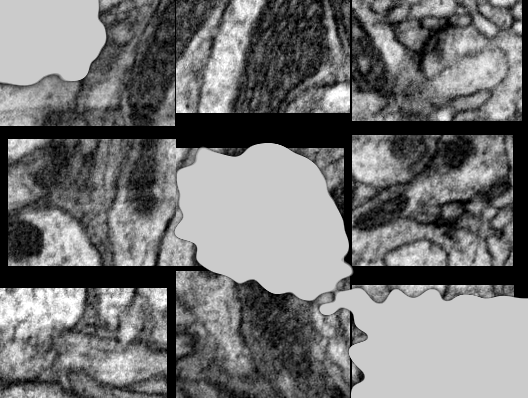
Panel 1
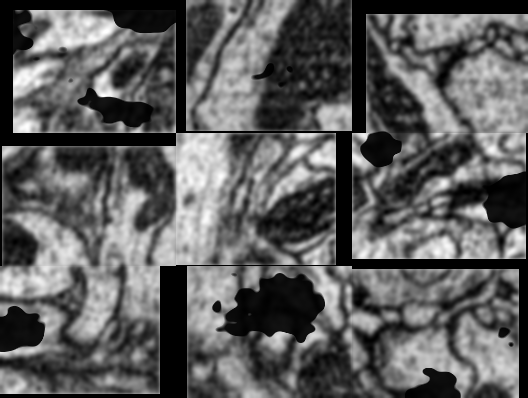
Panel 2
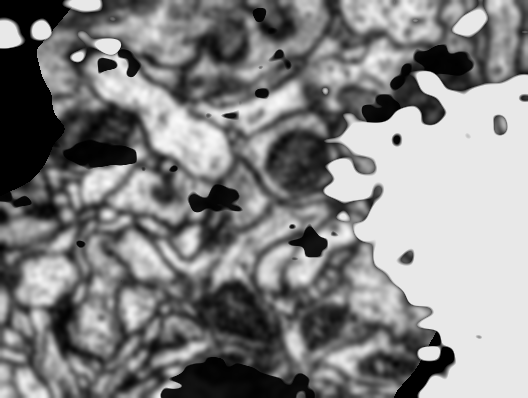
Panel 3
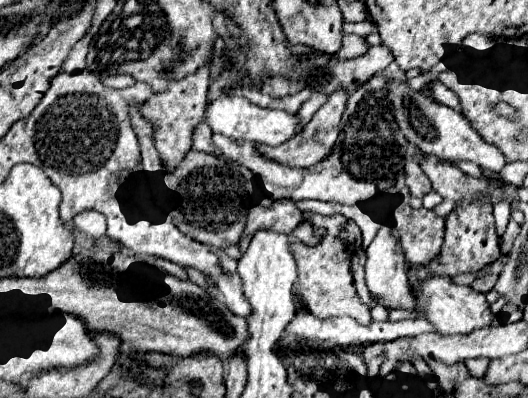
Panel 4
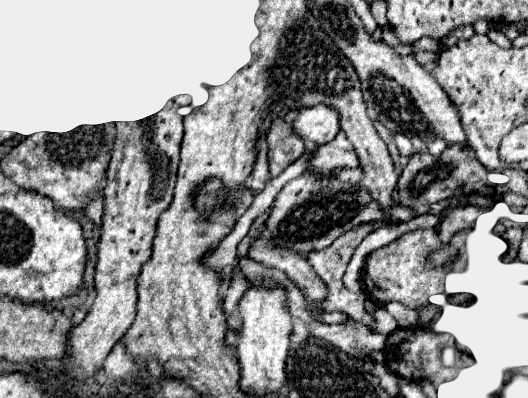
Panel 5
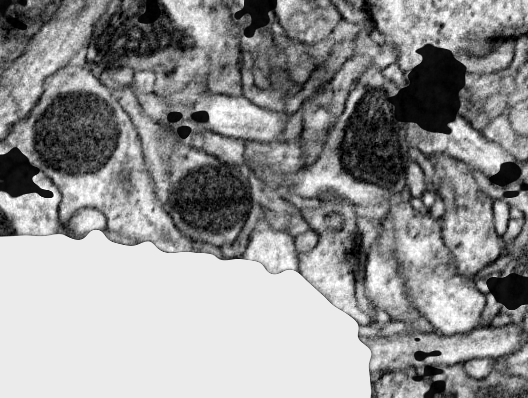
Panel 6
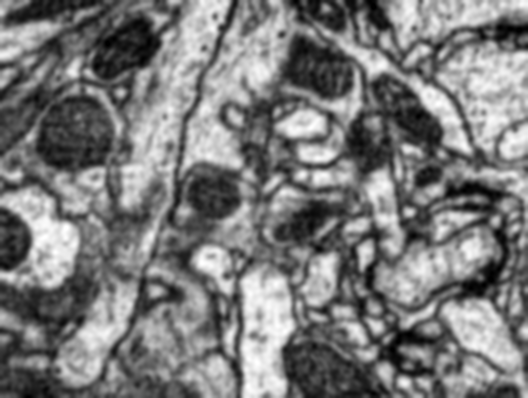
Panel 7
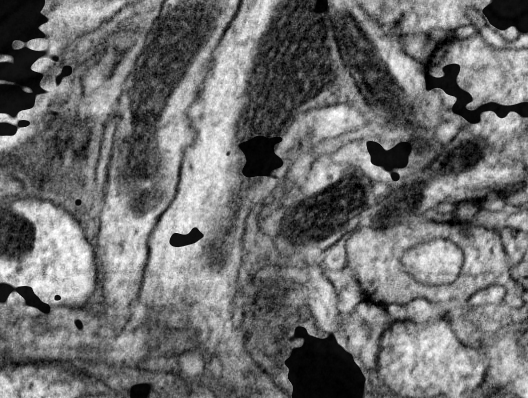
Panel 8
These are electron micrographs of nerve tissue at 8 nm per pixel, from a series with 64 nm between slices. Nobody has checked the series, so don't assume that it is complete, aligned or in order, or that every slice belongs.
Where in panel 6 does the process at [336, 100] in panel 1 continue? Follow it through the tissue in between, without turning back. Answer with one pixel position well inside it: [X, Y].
[228, 116]

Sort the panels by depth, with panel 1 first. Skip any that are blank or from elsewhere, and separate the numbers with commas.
1, 8, 2, 5, 7, 3, 4, 6

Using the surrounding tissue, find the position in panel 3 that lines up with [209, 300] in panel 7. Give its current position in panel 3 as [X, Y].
[221, 92]

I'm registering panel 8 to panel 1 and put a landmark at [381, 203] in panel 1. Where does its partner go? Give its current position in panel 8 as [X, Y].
[397, 201]

